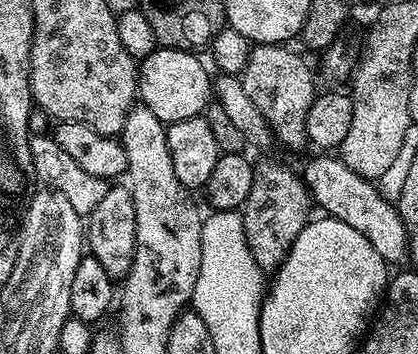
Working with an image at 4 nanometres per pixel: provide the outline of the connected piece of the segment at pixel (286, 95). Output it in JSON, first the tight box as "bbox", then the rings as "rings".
{"bbox":[240,43,316,147],"rings":[[[260,43],[250,48],[248,63],[240,76],[244,93],[266,118],[273,138],[286,147],[298,147],[307,142],[306,118],[316,94],[314,75],[310,67],[293,51],[293,46],[281,43]]]}

